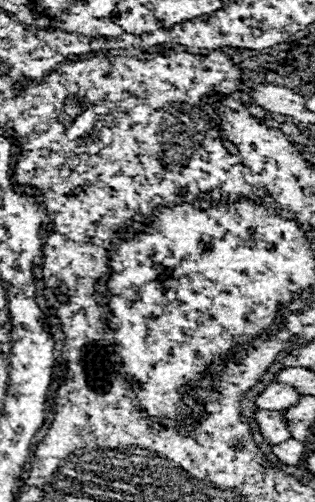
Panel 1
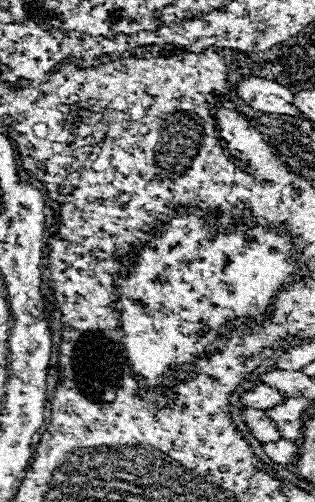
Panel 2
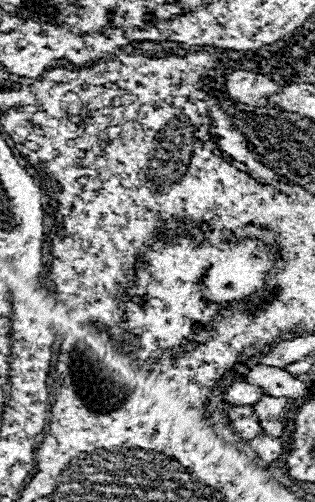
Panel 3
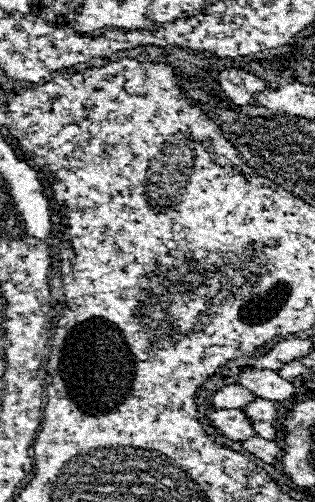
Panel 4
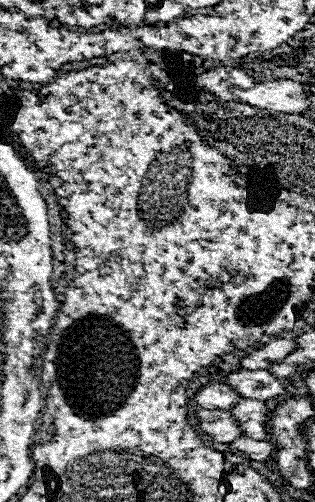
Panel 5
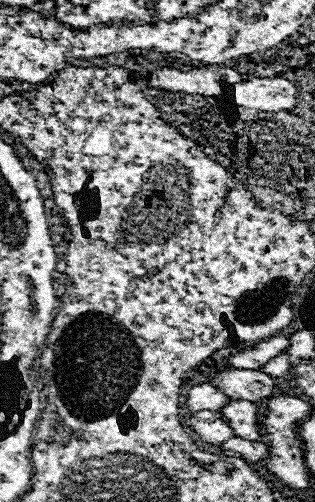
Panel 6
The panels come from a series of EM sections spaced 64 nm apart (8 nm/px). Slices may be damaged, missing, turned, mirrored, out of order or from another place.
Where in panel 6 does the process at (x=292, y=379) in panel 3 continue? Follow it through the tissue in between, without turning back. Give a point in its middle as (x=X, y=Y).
(x=236, y=385)

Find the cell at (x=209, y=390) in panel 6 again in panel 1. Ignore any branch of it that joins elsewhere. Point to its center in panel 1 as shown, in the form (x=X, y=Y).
(x=274, y=397)

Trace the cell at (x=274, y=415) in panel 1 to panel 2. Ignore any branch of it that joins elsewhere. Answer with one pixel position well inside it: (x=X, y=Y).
(x=263, y=430)

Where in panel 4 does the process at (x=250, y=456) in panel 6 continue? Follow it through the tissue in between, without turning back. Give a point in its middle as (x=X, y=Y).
(x=268, y=451)

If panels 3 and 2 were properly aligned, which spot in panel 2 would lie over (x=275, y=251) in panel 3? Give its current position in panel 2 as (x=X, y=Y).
(x=278, y=254)

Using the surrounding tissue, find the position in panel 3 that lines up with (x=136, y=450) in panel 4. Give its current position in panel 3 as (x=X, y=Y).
(x=139, y=453)

